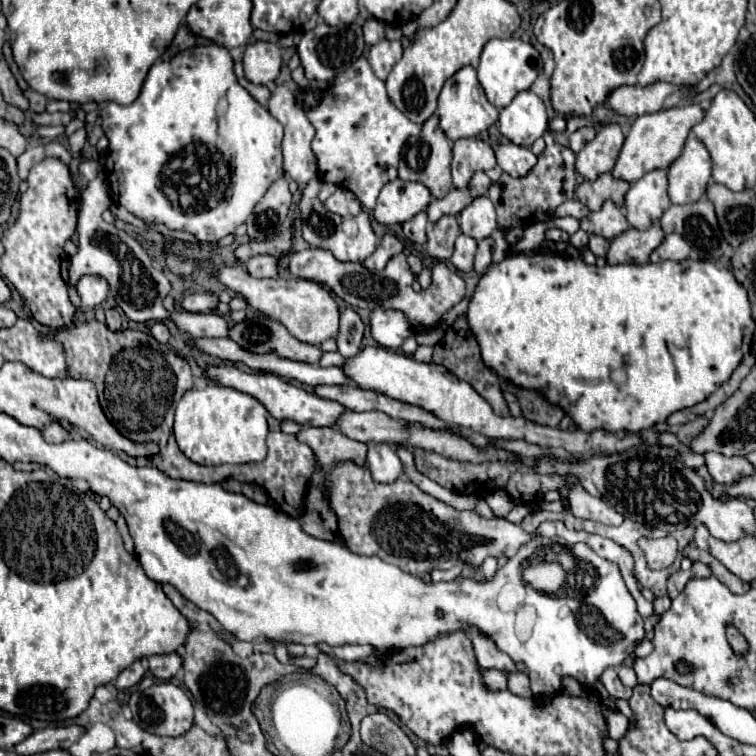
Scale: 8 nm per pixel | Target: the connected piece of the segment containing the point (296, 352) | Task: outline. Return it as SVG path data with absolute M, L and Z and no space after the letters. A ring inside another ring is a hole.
M252 307L246 309L248 317L230 329L230 339L234 339L244 349L254 351L254 353L274 351L280 357L294 359L294 361L304 361L304 363L320 361L322 357L320 347L300 343L296 337L288 333L288 329L282 323L266 317L264 313L258 313L254 321L254 311L256 309Z

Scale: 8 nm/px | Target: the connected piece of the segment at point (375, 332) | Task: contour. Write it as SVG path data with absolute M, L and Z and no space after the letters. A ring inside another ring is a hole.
M376 307L370 315L370 327L372 337L388 349L400 349L402 343L412 335L412 325L408 317L396 309Z

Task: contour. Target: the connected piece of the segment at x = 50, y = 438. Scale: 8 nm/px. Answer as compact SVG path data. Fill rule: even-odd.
M50 423L48 427L42 429L42 437L48 441L48 443L60 443L60 441L66 441L70 435L68 431L64 431L60 427L60 423Z

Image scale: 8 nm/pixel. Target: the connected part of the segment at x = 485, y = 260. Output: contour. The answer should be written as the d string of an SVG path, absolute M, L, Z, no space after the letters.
M492 237L478 241L478 251L474 257L474 271L482 273L484 267L488 267L488 263L492 263Z

